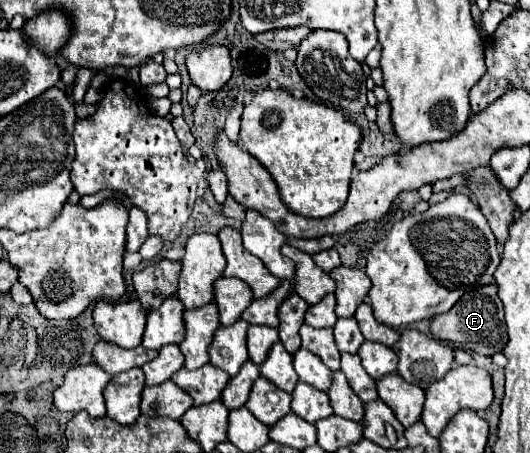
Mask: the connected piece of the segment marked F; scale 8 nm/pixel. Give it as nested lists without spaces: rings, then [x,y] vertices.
[[[487,284],[479,290],[467,292],[463,298],[459,298],[459,302],[449,312],[431,318],[431,334],[437,340],[459,344],[483,356],[493,356],[501,352],[507,344],[507,328],[505,328],[505,318],[503,318],[503,304],[497,296],[497,286]]]

